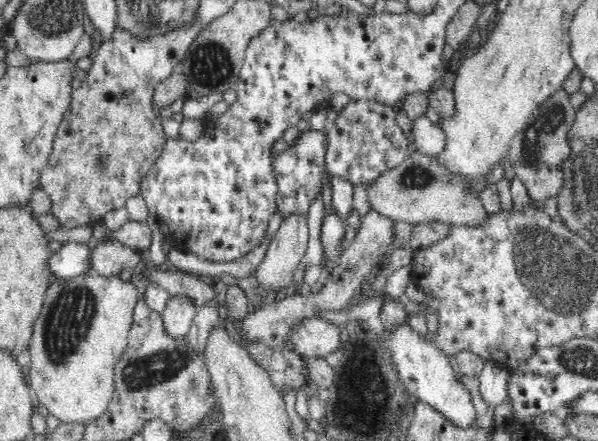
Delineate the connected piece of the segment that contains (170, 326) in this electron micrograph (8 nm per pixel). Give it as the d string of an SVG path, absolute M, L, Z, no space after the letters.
M171 296L161 313L164 333L175 341L183 341L191 331L196 313L197 309L190 297Z

